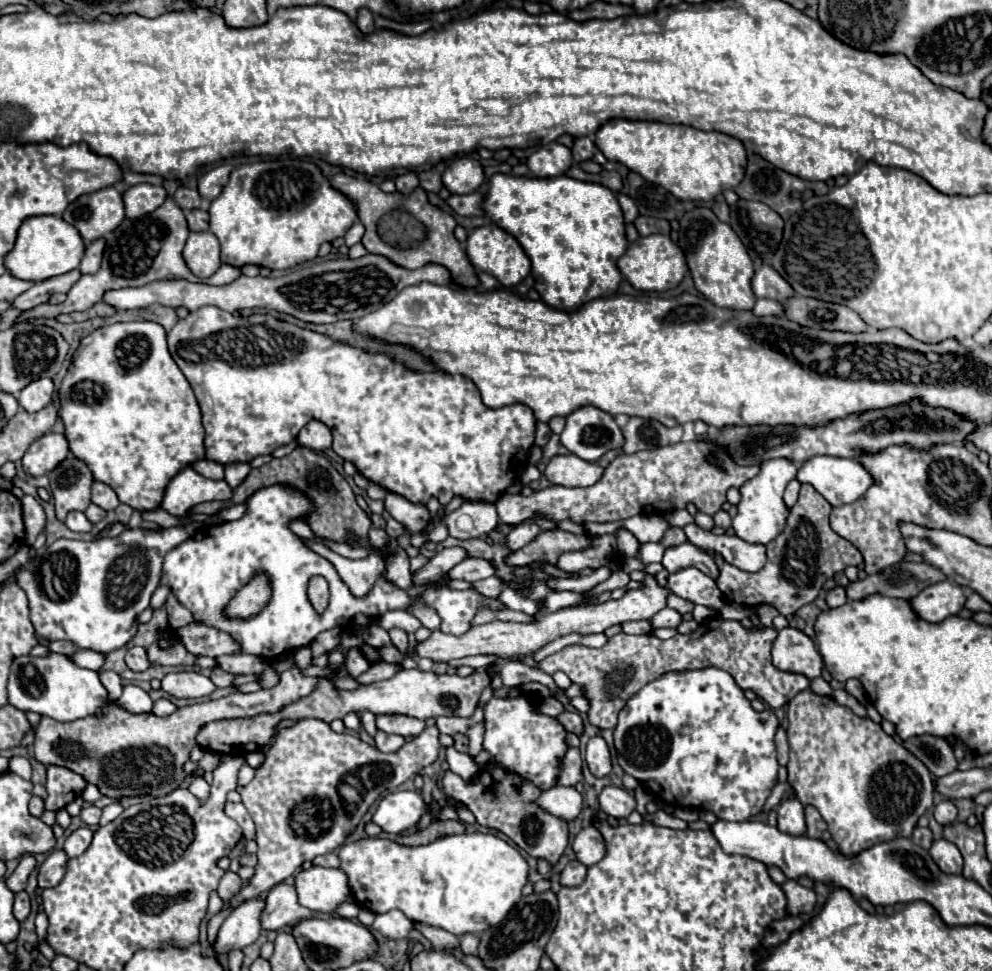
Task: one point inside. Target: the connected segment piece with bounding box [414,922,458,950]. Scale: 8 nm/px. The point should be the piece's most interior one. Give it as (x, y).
(440, 938)

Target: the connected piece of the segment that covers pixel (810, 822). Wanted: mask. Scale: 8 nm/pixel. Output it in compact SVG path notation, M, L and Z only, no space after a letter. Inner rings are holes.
M806 806L806 834L810 838L820 838L826 830L826 822L814 806Z

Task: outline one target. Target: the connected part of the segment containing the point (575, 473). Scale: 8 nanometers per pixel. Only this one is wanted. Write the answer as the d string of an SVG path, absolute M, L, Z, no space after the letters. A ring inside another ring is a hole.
M566 454L566 456L554 456L546 470L544 476L558 486L594 486L602 476L604 476L604 468L592 462L586 462L574 454Z

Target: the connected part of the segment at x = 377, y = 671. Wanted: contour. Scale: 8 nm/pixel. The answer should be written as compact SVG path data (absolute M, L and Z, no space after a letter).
M378 662L372 664L360 678L356 678L360 684L372 684L372 682L380 682L380 680L388 680L390 676L394 676L396 672L404 670L402 664L386 664L386 662Z

